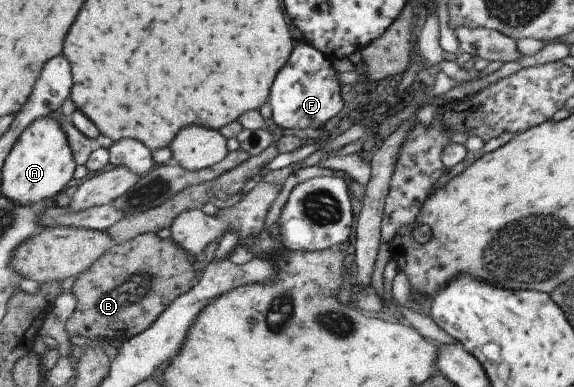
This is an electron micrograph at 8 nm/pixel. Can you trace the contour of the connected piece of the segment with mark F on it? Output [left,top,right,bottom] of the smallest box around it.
[270,41,346,129]

